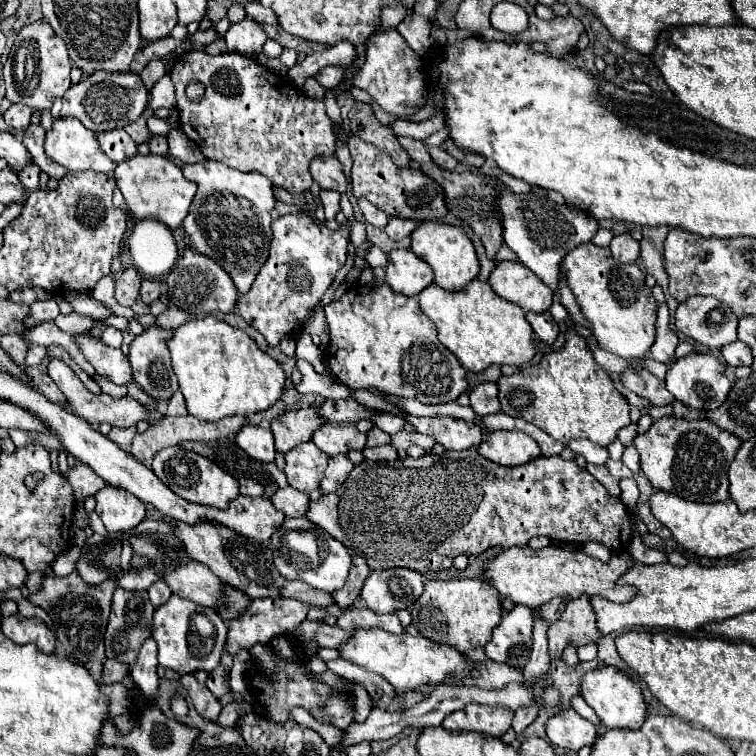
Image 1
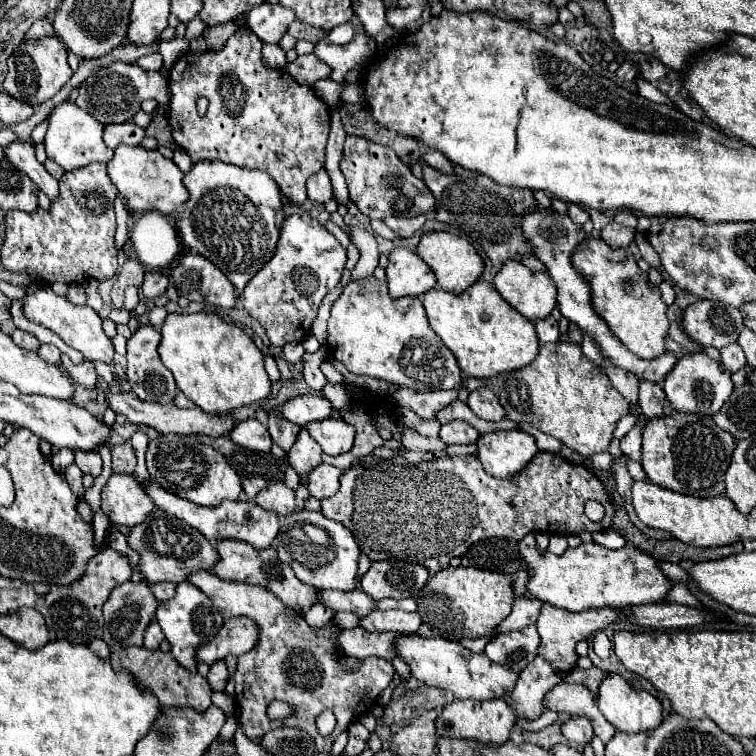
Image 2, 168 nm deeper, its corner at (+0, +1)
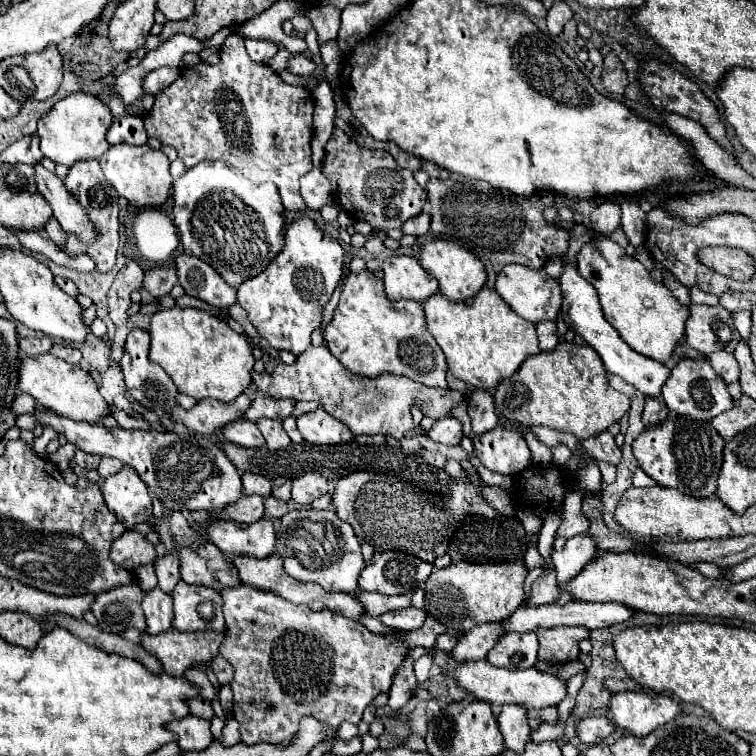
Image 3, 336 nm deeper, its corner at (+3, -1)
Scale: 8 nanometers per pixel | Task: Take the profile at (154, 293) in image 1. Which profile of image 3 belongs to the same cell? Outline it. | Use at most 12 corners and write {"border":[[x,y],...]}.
{"border":[[158,266],[144,276],[144,290],[154,298],[176,284],[172,266]]}

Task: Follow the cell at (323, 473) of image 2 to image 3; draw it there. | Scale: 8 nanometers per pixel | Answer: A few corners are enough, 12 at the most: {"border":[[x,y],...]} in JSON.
{"border":[[320,472],[294,478],[292,500],[310,504],[328,492]]}

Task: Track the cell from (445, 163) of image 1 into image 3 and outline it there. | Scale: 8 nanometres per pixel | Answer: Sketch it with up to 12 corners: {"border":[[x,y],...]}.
{"border":[[428,160],[422,162],[424,170],[430,178],[446,180],[450,176],[448,170],[436,166]]}

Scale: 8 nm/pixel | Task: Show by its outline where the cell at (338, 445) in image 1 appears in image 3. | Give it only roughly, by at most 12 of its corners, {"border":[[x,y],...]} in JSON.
{"border":[[324,410],[302,414],[296,422],[304,440],[338,446],[352,432]]}

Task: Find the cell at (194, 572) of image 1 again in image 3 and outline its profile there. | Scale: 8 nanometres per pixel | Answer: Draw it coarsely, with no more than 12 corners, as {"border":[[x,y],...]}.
{"border":[[220,590],[244,744],[358,724],[408,648]]}

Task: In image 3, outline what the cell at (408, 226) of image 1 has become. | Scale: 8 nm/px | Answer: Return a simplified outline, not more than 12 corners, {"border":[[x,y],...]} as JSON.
{"border":[[418,214],[402,226],[404,234],[422,236],[430,230],[430,214]]}

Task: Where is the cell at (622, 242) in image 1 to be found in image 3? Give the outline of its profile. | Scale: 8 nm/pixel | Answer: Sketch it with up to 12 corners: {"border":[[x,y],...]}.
{"border":[[604,202],[592,216],[598,234],[612,234],[620,226],[620,204]]}

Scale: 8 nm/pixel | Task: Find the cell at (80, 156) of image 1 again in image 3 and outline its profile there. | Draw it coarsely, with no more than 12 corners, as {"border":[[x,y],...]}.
{"border":[[70,94],[36,130],[40,150],[68,168],[100,160],[110,108]]}

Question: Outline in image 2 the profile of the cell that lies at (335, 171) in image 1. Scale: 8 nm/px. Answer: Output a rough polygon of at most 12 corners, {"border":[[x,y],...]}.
{"border":[[325,170],[309,176],[307,194],[313,202],[333,198]]}

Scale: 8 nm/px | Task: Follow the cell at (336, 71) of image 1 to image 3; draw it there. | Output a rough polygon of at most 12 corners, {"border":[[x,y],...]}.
{"border":[[294,56],[288,70],[298,76],[310,76],[316,70],[312,60]]}

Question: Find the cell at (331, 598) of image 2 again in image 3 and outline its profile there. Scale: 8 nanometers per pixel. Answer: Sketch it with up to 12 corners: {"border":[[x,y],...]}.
{"border":[[360,592],[364,614],[374,618],[406,608],[410,596]]}

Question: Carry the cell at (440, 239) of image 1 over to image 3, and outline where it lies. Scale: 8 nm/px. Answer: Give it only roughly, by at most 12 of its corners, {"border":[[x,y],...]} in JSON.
{"border":[[432,240],[420,264],[454,302],[486,282],[484,264],[466,248]]}

